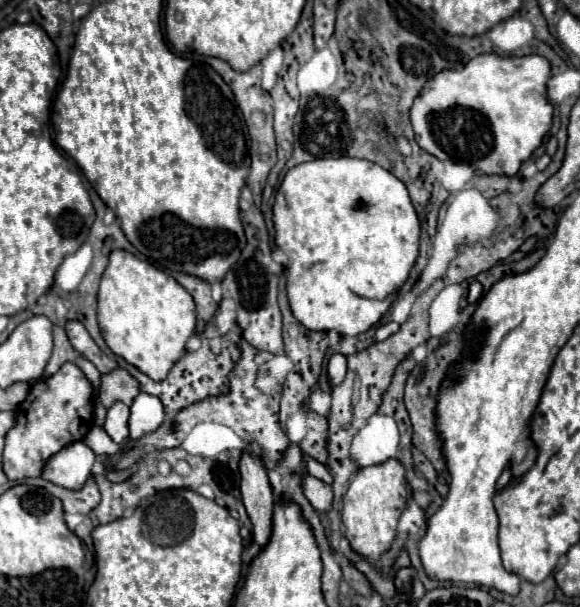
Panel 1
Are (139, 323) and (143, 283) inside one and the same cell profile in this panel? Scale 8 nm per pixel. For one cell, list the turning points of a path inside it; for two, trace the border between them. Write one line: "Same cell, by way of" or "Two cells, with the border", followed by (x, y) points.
Same cell, by way of (138, 322), (153, 299)

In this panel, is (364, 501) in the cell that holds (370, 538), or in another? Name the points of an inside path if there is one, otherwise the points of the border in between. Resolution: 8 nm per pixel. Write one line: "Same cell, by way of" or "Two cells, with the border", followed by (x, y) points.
Same cell, by way of (369, 520)

